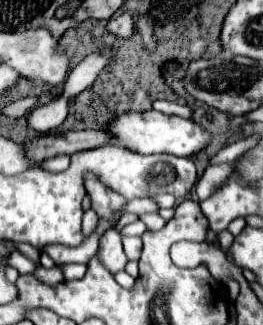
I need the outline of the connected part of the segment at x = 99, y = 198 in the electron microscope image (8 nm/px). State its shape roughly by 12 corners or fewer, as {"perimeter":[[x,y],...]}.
{"perimeter":[[84,173],[86,191],[98,217],[112,217],[124,197],[110,191],[100,177]]}

